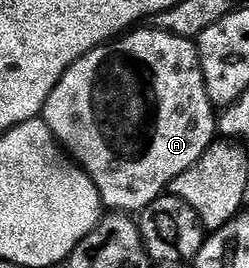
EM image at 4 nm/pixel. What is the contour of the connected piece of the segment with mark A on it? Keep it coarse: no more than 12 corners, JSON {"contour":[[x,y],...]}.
{"contour":[[130,30],[44,121],[113,213],[219,135],[196,42]]}

